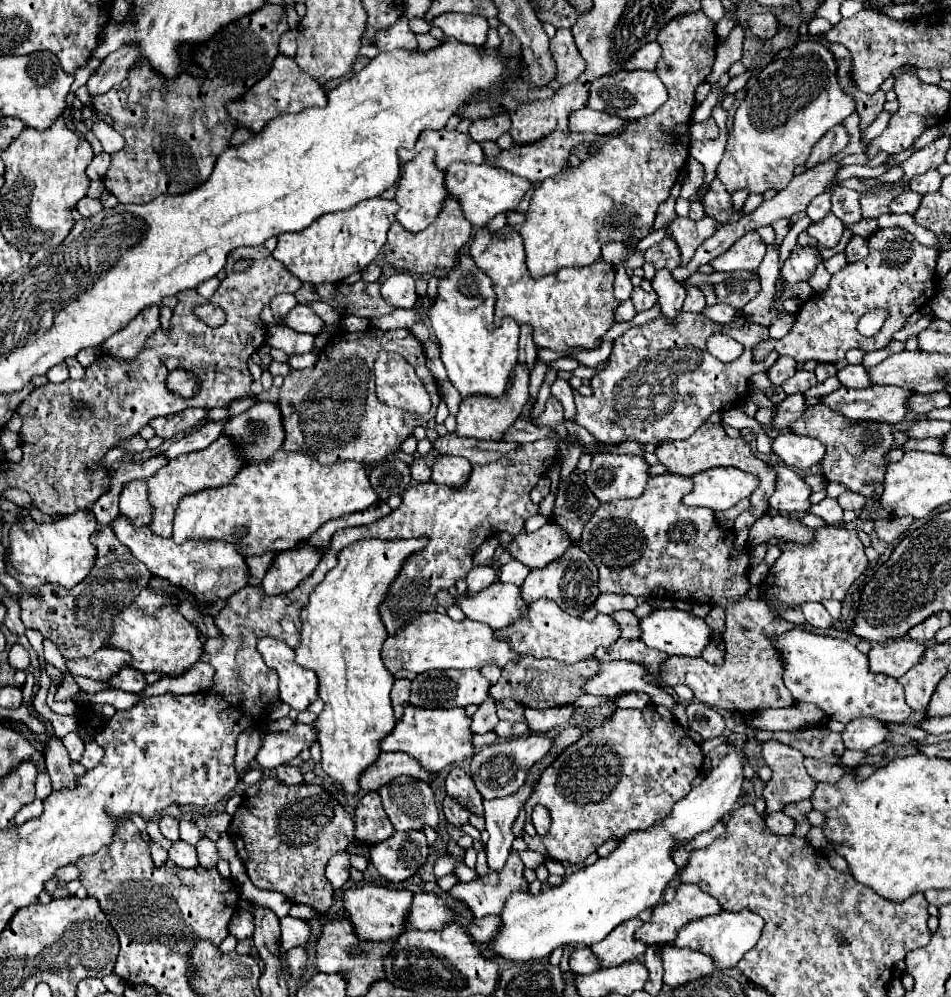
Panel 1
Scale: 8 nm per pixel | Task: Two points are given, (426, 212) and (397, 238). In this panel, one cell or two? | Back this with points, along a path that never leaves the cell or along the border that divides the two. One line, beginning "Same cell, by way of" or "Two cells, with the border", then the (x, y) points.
Two cells, with the border (396, 221), (399, 221), (400, 225), (403, 225), (403, 228), (409, 232), (422, 232), (435, 221), (435, 218), (437, 218), (442, 210), (443, 202)

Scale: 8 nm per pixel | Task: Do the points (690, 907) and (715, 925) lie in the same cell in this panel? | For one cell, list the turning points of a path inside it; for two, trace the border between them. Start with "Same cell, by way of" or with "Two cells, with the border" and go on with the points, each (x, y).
Two cells, with the border (673, 943), (679, 930), (685, 924), (693, 920), (699, 920), (699, 918), (705, 918), (705, 916), (718, 914), (722, 910)

